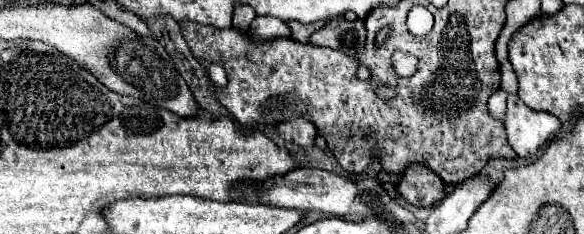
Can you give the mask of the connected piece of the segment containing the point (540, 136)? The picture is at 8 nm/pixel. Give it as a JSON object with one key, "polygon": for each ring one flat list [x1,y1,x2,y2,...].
{"polygon":[[509,95,505,131,519,157,533,157,561,131,561,121,549,113,537,113,525,107,517,95]]}

